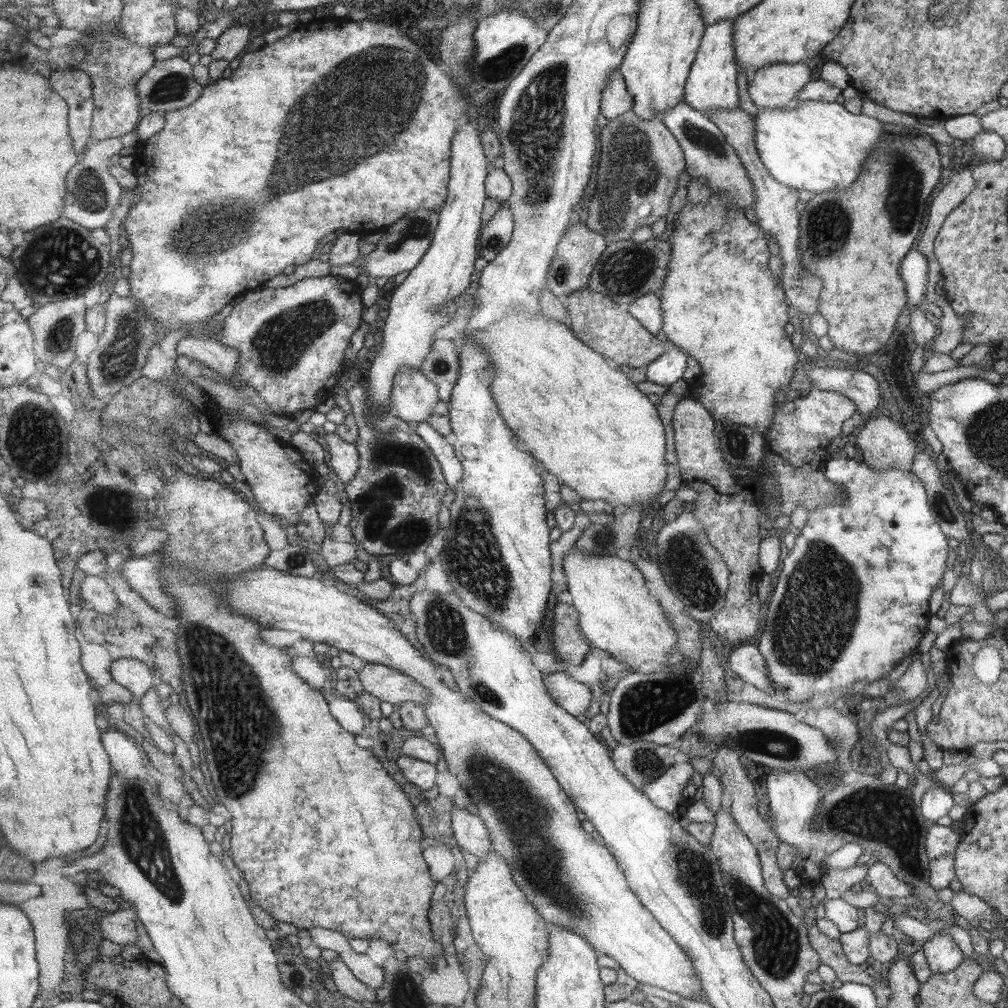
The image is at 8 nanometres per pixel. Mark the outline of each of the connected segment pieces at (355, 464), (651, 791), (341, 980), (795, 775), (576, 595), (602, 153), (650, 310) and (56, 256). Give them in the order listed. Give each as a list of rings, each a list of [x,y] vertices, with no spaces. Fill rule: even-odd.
[[[325,433],[324,439],[329,446],[329,464],[344,483],[350,483],[360,469],[360,452],[356,445],[346,442],[337,434]]]
[[[674,763],[653,782],[643,785],[643,794],[651,799],[655,807],[666,811],[669,815],[675,814],[679,803],[682,801],[682,790],[689,784],[694,768],[691,763]]]
[[[343,959],[332,960],[330,967],[333,982],[336,983],[341,994],[357,1001],[369,1000],[369,1002],[375,1002],[377,1000],[375,989],[369,990],[367,985],[354,975],[354,972]]]
[[[773,771],[766,776],[765,786],[769,804],[768,819],[763,822],[771,828],[771,832],[775,834],[778,841],[797,847],[795,849],[798,851],[798,855],[789,869],[800,877],[801,884],[808,884],[818,892],[819,877],[825,872],[825,867],[823,867],[825,856],[845,844],[837,837],[825,835],[821,830],[813,831],[809,827],[811,818],[815,816],[815,812],[821,806],[824,792],[818,788],[817,783],[811,782],[804,772],[799,771]]]
[[[573,548],[564,555],[562,568],[561,572],[568,584],[567,591],[571,596],[575,610],[578,611],[578,628],[591,645],[592,650],[605,651],[615,660],[624,662],[629,671],[633,673],[638,673],[639,666],[646,662],[659,664],[660,670],[668,669],[666,666],[667,658],[678,642],[676,630],[671,628],[671,622],[665,618],[657,600],[649,596],[641,574],[637,572],[637,568],[628,559],[621,560],[617,556],[583,554]]]
[[[631,110],[621,117],[609,120],[605,127],[600,129],[599,144],[602,148],[599,149],[597,190],[587,206],[588,217],[584,225],[601,234],[606,244],[627,240],[630,234],[639,230],[641,226],[649,226],[667,214],[669,200],[677,190],[677,178],[686,169],[682,147],[675,142],[675,139],[674,135],[667,130],[661,116],[643,120],[637,118]]]
[[[645,293],[625,306],[630,316],[639,322],[639,325],[647,330],[651,335],[656,335],[659,330],[662,330],[662,310],[660,298],[655,293]]]
[[[63,216],[57,222],[27,232],[9,261],[34,304],[41,308],[57,301],[85,296],[85,292],[97,284],[103,286],[111,278],[109,246],[111,238],[103,226],[89,229]]]

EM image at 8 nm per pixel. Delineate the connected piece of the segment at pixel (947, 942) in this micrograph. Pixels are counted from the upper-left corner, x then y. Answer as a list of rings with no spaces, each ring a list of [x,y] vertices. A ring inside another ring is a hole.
[[[933,935],[923,943],[922,953],[932,974],[951,972],[965,958],[947,935]]]

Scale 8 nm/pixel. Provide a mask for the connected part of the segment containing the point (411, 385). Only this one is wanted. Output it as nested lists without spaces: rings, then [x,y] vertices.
[[[404,366],[393,379],[390,413],[405,422],[424,422],[441,402],[438,387],[419,368]]]

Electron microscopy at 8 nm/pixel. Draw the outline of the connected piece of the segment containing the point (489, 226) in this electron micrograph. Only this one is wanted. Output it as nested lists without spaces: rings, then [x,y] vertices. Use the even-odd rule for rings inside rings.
[[[500,208],[483,225],[482,234],[478,242],[478,255],[487,262],[494,260],[499,252],[505,248],[513,233],[514,219],[510,209]]]

